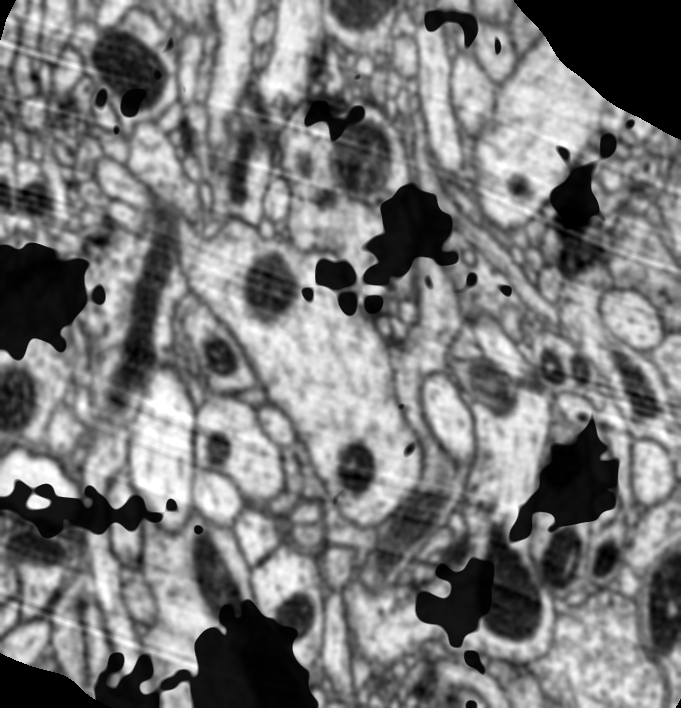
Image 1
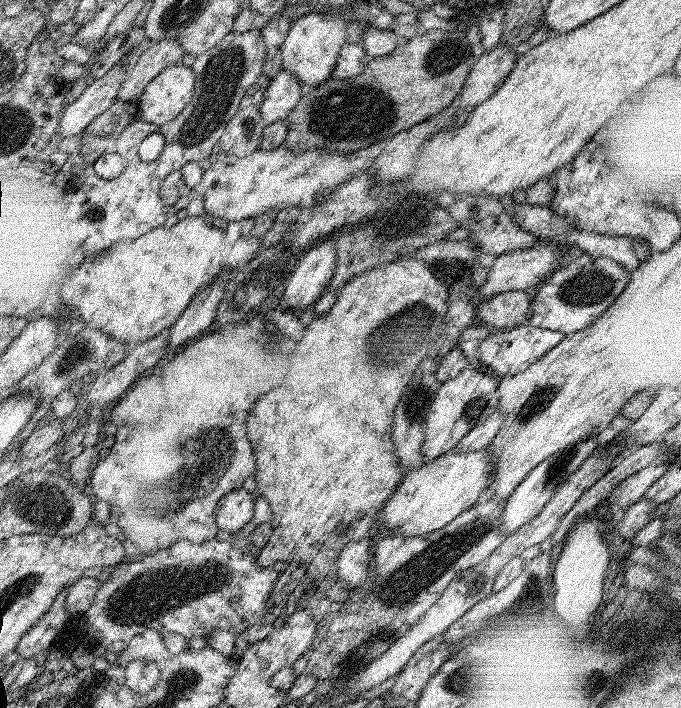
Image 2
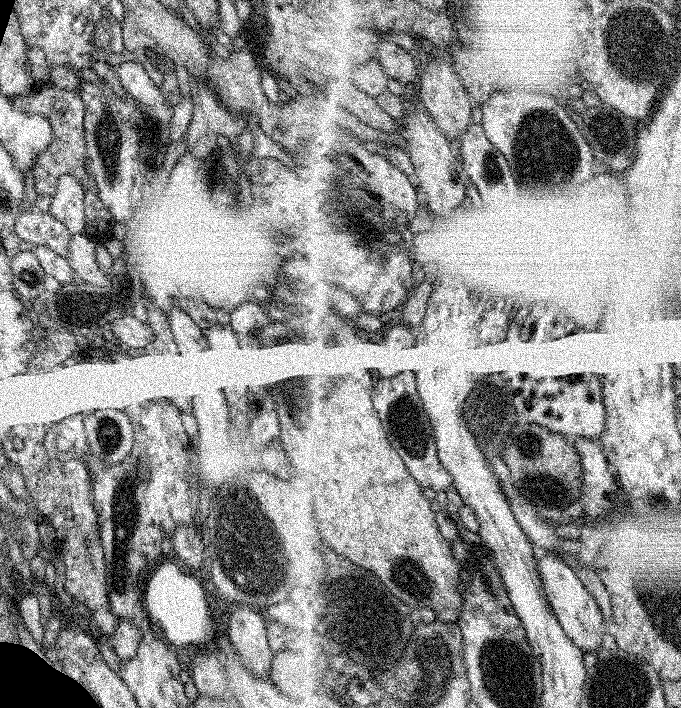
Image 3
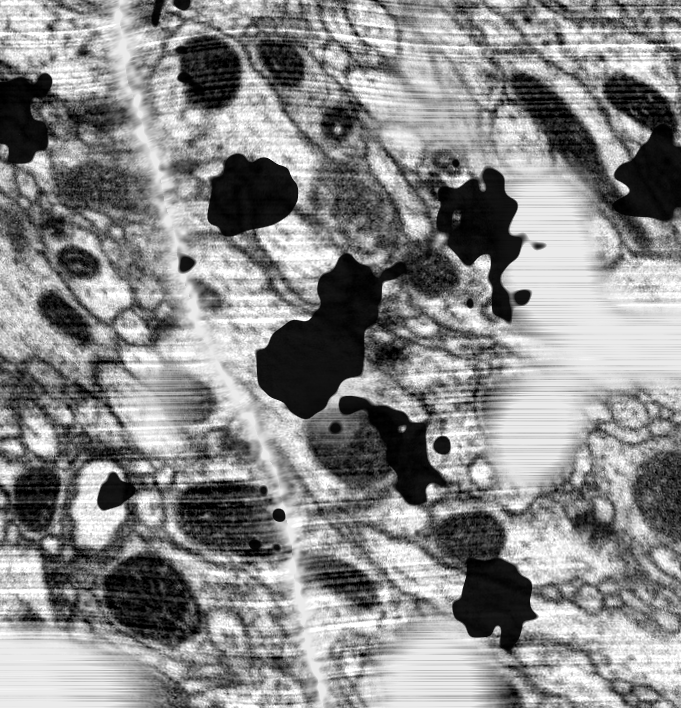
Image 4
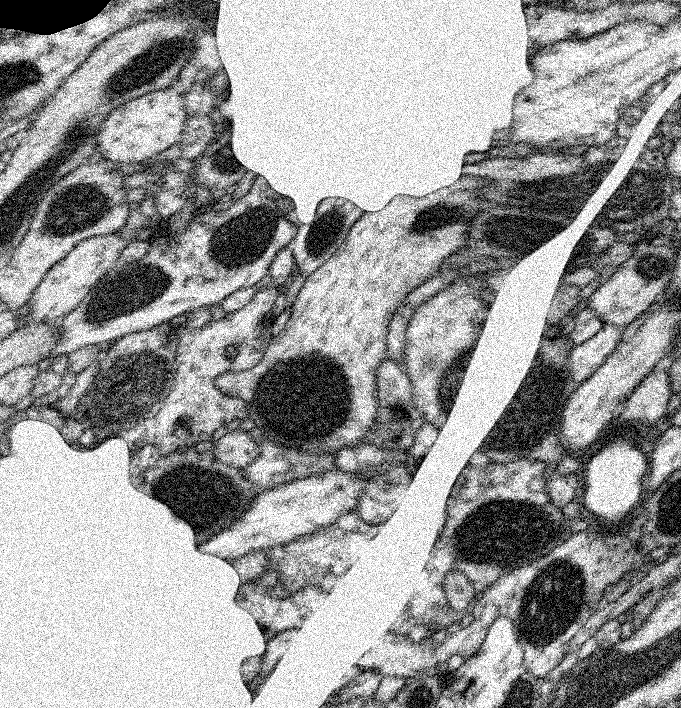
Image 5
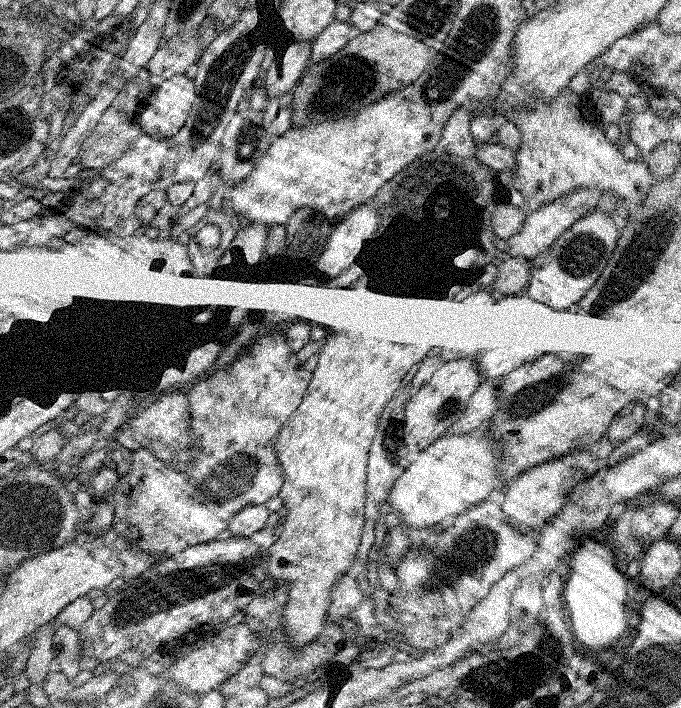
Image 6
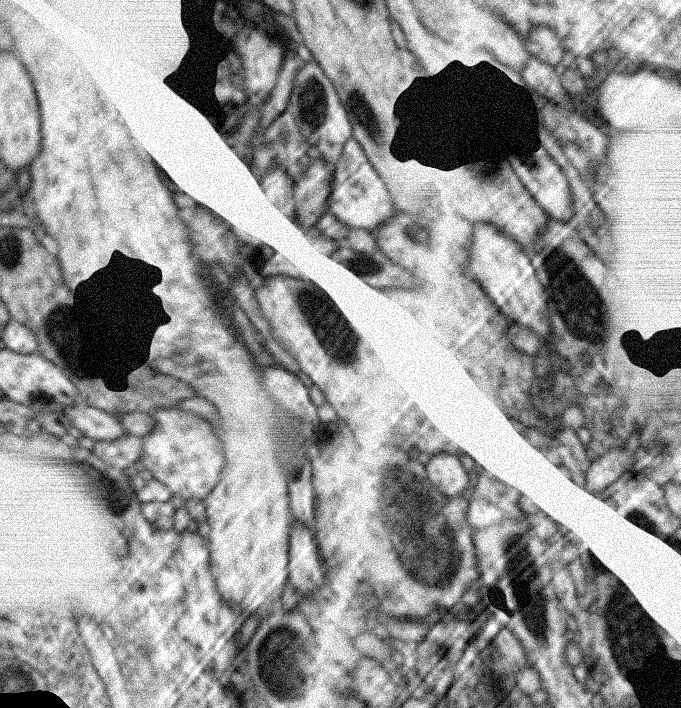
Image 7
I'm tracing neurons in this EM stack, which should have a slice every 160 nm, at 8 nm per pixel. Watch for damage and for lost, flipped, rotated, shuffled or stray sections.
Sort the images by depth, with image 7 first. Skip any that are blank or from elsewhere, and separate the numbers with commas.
7, 2, 6, 1, 4, 5, 3

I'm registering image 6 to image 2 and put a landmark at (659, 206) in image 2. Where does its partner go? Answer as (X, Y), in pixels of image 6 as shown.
(637, 161)

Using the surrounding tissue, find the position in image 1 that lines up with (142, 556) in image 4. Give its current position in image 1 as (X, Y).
(42, 433)

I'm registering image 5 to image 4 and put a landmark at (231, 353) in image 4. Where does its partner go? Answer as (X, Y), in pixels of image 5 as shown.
(380, 304)

